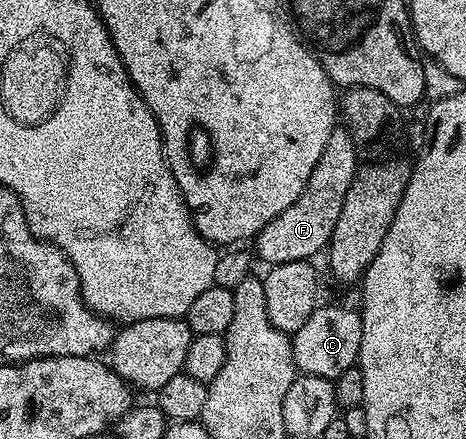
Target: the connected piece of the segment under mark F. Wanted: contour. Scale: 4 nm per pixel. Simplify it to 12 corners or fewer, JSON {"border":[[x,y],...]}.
{"border":[[347,128],[325,135],[298,202],[262,226],[265,265],[327,249],[358,171]]}

